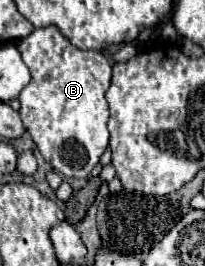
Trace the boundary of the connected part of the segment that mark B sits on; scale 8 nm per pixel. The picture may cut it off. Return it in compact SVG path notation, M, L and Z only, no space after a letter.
M54 25L36 27L18 43L32 81L20 91L20 115L42 157L62 175L86 179L100 155L108 147L106 89L110 87L112 67L100 51L74 47Z

